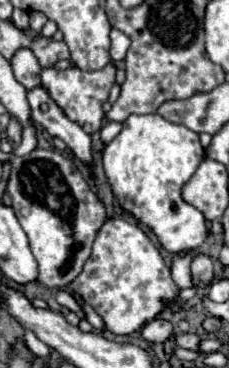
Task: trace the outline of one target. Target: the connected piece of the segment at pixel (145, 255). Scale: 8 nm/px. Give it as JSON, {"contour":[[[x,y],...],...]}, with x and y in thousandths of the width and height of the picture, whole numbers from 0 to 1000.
{"contour":[[[476,592],[441,614],[406,663],[406,690],[310,772],[310,788],[450,864],[467,897],[493,908],[572,908],[607,897],[712,842],[712,815],[755,815],[782,793],[738,723],[642,636],[528,592]]]}

